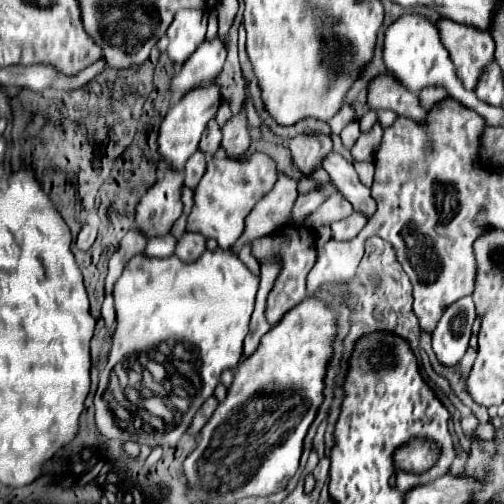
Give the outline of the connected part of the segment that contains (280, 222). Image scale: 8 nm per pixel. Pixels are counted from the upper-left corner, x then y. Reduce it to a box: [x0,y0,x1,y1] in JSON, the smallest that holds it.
[232,174,296,254]

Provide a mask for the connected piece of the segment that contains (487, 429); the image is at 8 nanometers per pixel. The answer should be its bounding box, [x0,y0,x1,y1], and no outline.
[474,424,494,446]

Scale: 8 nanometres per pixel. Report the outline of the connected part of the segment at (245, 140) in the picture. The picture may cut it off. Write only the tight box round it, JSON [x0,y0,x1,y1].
[222,110,250,158]

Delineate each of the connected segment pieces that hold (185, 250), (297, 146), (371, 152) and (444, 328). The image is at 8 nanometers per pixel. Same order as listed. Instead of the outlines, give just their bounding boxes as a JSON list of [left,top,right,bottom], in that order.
[[174,232,206,262],[290,134,332,176],[351,124,384,162],[432,296,476,366]]

